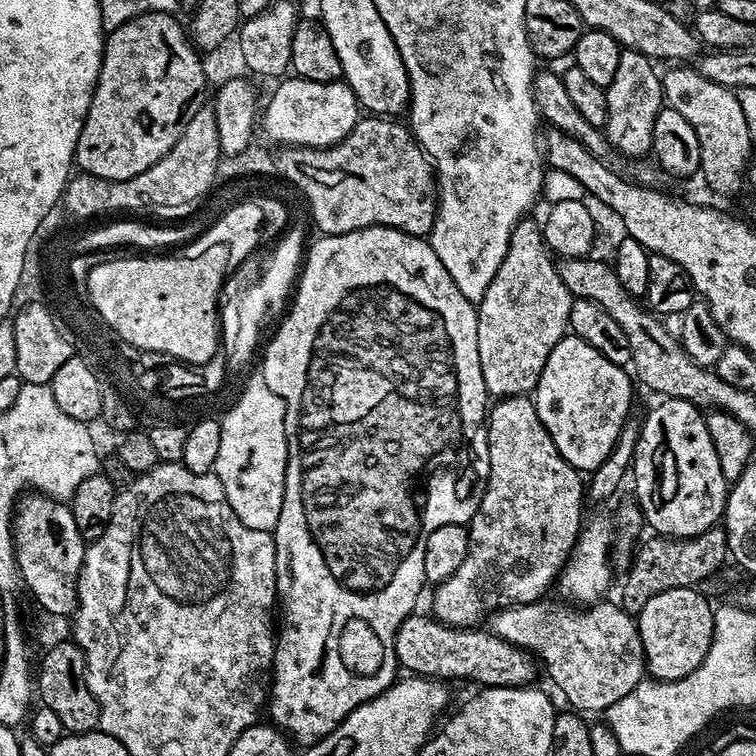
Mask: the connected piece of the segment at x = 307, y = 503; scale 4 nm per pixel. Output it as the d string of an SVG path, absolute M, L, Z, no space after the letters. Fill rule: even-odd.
M363 228L337 236L321 235L319 239L313 242L312 249L311 244L307 249L294 288L296 301L284 318L284 333L274 334L267 341L264 362L262 358L266 386L270 386L270 390L274 390L284 403L288 439L282 514L278 514L274 529L279 620L274 636L276 653L272 659L270 699L266 712L272 715L271 723L300 746L311 746L320 737L329 736L354 709L370 702L396 683L396 631L406 617L417 611L420 591L426 588L422 566L426 538L430 538L438 526L471 525L483 500L490 474L486 427L490 397L478 358L477 305L469 302L458 286L454 286L454 278L446 274L446 266L438 262L438 254L434 254L431 243L423 236L411 236L397 228Z

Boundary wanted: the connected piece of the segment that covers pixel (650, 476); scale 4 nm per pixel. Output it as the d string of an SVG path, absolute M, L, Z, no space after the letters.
M667 397L659 402L641 421L640 437L634 450L630 473L630 484L636 487L634 500L640 505L644 521L653 533L674 538L694 537L721 521L730 484L722 474L703 411L686 399Z

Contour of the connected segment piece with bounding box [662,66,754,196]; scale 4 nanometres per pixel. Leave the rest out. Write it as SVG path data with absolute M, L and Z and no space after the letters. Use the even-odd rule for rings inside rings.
M672 66L667 73L663 73L664 82L664 103L667 107L678 110L690 126L694 126L694 135L698 138L698 150L700 151L700 171L699 175L704 176L708 183L708 188L712 192L717 192L720 196L732 196L736 191L743 189L748 175L748 165L753 159L752 144L754 138L750 134L750 126L746 122L746 114L742 114L742 102L739 95L733 89L726 86L718 86L718 82L710 82L695 67L692 66Z

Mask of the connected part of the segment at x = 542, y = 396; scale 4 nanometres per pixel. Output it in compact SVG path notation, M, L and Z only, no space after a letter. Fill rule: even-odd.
M566 334L550 350L536 383L534 401L542 426L562 458L581 474L590 474L614 450L622 426L630 419L633 377L623 364L602 358L590 342ZM629 376L629 377L628 377Z

